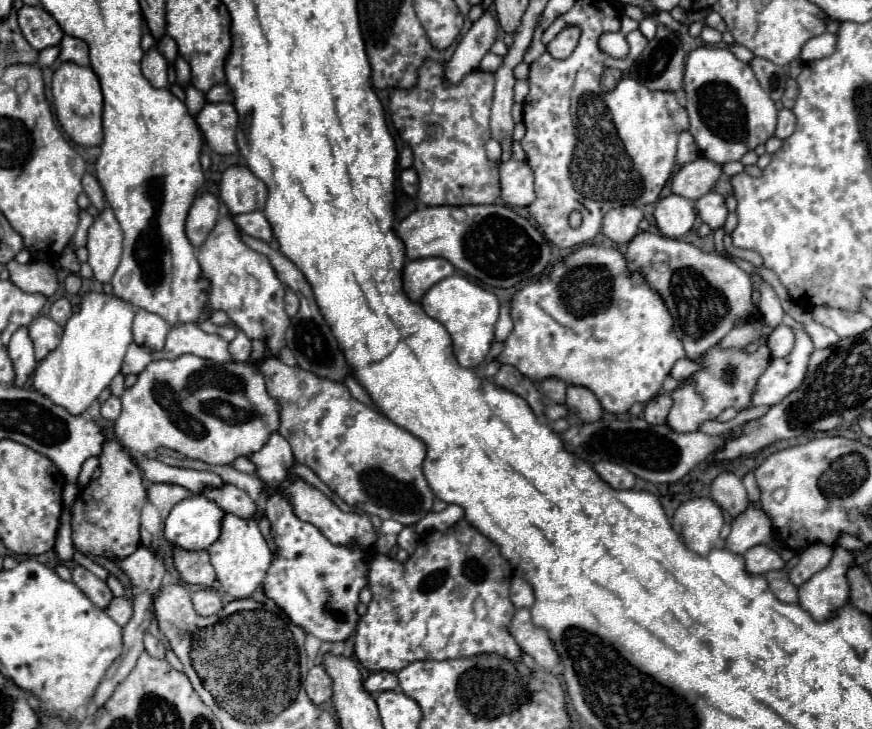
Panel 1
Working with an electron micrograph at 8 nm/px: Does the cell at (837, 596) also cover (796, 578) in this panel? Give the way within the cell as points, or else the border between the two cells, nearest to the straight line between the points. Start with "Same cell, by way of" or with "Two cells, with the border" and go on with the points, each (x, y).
Two cells, with the border (798, 587), (828, 566), (834, 553), (835, 545)

